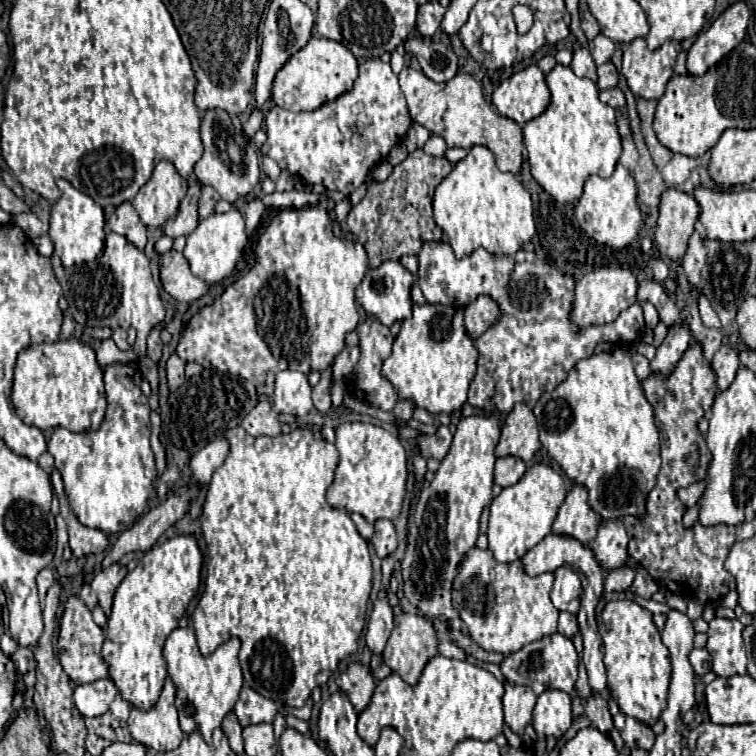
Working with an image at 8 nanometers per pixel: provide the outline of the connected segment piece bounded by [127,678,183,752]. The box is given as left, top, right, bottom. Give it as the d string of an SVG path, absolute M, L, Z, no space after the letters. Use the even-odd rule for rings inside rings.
M167 678L159 700L149 710L139 710L131 704L129 732L139 742L155 752L169 752L179 746L183 732L179 728L177 710L173 706L175 684Z

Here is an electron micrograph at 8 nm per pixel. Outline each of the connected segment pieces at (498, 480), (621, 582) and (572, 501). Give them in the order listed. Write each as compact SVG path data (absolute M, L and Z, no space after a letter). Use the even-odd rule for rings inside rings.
M515 456L497 458L497 462L495 462L495 484L499 484L501 488L513 486L521 480L525 470L527 470L527 466L521 458L515 458Z
M629 566L609 572L609 576L605 578L605 592L627 592L633 584L633 576L635 576L635 570Z
M573 486L557 512L553 534L569 536L579 540L583 546L589 546L589 542L597 536L597 526L597 516L587 504L587 490L583 486Z

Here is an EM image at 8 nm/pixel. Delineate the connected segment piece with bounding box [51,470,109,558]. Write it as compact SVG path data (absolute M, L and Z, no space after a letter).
M53 470L51 474L51 484L53 484L53 490L57 492L59 496L59 504L61 504L61 516L65 518L67 522L67 528L69 528L69 546L73 550L73 556L75 558L83 558L83 556L91 556L91 554L103 554L105 548L109 546L109 540L107 536L101 532L101 530L93 530L93 528L87 528L83 526L77 516L71 512L69 508L69 502L67 502L67 496L63 492L63 482L61 482L61 474L57 470Z

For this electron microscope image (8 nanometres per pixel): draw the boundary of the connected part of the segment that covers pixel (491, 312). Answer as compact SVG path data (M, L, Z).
M479 296L465 308L465 330L475 340L499 318L499 308L489 296Z

